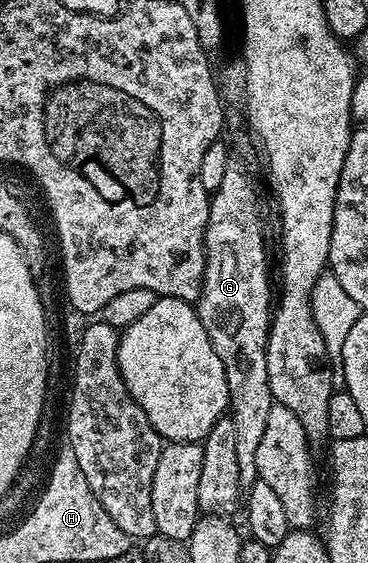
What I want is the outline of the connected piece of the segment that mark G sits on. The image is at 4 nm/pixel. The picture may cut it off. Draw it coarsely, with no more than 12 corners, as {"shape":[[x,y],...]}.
{"shape":[[258,190],[212,192],[196,309],[228,376],[240,480],[276,403]]}

